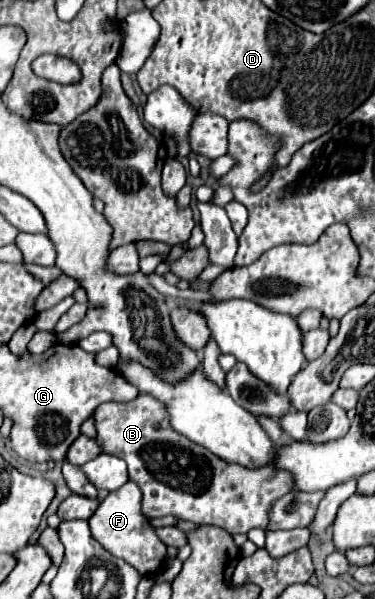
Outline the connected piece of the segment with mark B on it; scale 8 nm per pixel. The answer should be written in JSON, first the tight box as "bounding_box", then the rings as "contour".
{"bounding_box":[93,394,295,534],"contour":[[[139,394],[131,404],[101,404],[93,418],[103,452],[123,458],[129,466],[129,480],[139,484],[147,518],[171,514],[201,526],[225,528],[229,534],[247,534],[251,528],[265,528],[271,500],[295,486],[291,472],[269,466],[249,470],[227,464],[175,432],[167,420],[165,404],[151,394]]]}

